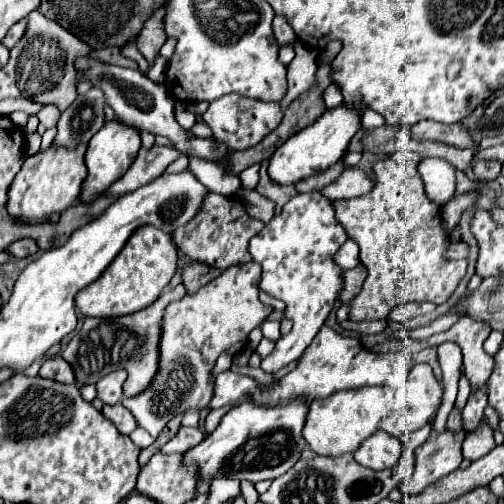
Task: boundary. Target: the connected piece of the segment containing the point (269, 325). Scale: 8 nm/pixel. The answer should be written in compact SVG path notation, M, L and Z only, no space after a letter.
M267 320L263 326L261 326L261 330L263 330L263 336L265 338L269 338L269 340L279 340L281 338L281 332L279 332L279 322L277 320Z

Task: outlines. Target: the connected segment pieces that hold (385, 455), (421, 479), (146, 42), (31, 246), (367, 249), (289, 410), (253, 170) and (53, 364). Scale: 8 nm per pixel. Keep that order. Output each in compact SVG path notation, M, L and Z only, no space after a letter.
M383 430L375 432L371 438L363 442L363 446L359 446L353 452L353 458L361 466L371 470L391 468L397 464L399 456L401 456L401 442Z
M433 432L425 444L421 444L415 450L415 472L405 478L399 484L399 490L403 494L419 494L423 488L429 486L429 482L435 482L449 472L457 470L463 456L461 456L461 442L465 438L463 434L451 434L451 432Z
M157 8L153 12L153 16L147 20L147 24L143 26L143 30L139 32L139 38L137 38L137 48L139 52L149 60L153 62L153 58L159 54L159 48L165 44L167 40L167 34L163 30L163 14L165 8Z
M23 238L19 242L13 242L9 248L7 248L15 258L27 258L31 254L35 254L39 250L39 246L35 244L35 240L31 238Z
M395 152L373 164L373 188L369 190L369 194L349 200L333 200L335 218L345 228L349 240L359 246L359 260L367 268L367 278L361 292L349 302L349 320L353 322L385 320L391 308L407 302L433 302L439 306L453 294L465 274L467 260L447 262L443 256L449 248L449 242L445 230L441 228L441 206L433 204L427 198L423 180L417 172L419 162L421 156L417 152Z
M289 398L279 406L257 406L253 402L243 402L221 418L213 434L209 434L191 452L185 452L185 462L197 462L199 474L207 474L209 478L227 476L249 480L253 484L267 478L273 480L285 474L299 460L305 448L301 430L305 426L307 412L309 404L303 398Z
M260 163L254 164L245 169L242 173L240 173L239 178L244 188L255 190L259 182L260 166L261 166Z
M49 358L49 360L45 360L41 370L39 370L39 376L57 380L61 384L73 384L75 382L75 376L71 374L71 366L67 366L67 362L63 358Z

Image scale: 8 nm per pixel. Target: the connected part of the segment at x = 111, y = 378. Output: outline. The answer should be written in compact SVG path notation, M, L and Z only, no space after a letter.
M115 370L111 374L107 374L105 378L101 378L97 382L97 398L103 400L103 404L117 404L123 398L123 382L125 382L127 374L125 370Z

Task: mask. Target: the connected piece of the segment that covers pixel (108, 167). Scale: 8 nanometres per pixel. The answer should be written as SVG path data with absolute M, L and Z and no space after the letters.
M117 118L111 120L111 122L105 122L103 130L99 130L89 140L89 148L87 148L87 154L85 154L89 176L83 182L81 200L83 202L93 202L95 198L99 198L107 190L107 186L111 186L115 180L119 180L125 174L127 166L131 166L131 162L135 160L135 154L137 154L139 148L141 148L141 138L139 138L137 128L125 126Z

